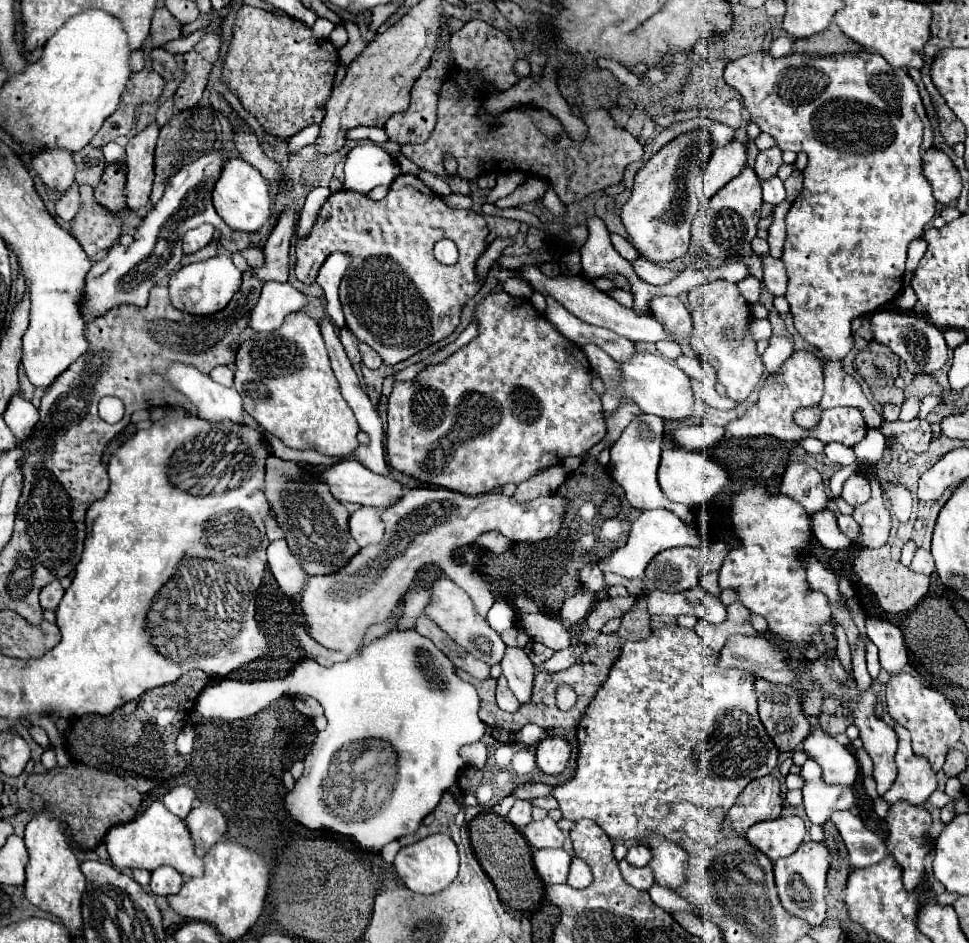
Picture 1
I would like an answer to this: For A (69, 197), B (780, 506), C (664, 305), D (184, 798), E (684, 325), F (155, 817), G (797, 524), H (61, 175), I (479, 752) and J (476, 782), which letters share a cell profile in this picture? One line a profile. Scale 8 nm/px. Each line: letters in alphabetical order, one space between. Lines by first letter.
A
B G
C E
D
F
H
I
J

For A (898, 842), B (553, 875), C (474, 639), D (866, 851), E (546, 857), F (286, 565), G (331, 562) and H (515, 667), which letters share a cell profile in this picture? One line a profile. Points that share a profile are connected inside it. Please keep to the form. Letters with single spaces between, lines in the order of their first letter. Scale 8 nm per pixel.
A
B E
C
D
F
G
H

